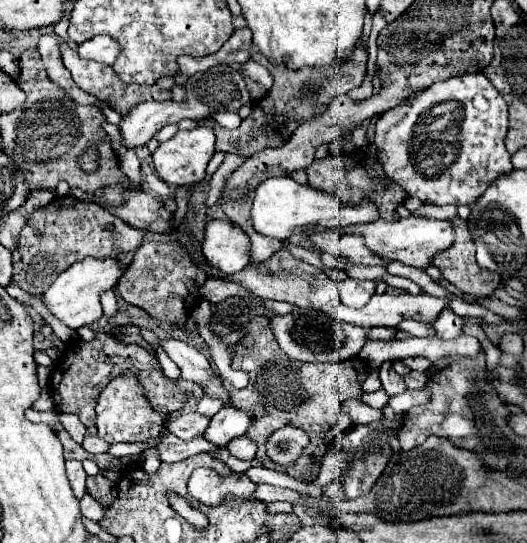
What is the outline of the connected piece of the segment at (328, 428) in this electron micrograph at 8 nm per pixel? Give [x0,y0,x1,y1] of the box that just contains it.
[225,317,363,481]

